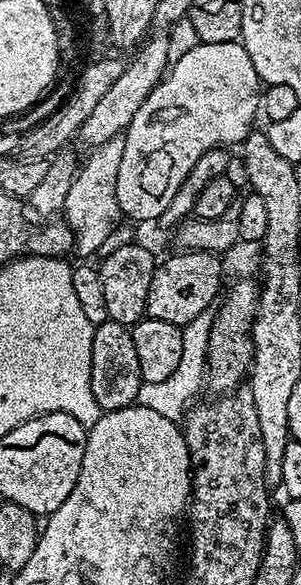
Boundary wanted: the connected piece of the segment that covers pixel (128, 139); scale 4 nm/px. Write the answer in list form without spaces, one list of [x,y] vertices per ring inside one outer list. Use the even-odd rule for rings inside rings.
[[[236,40],[214,44],[199,43],[175,62],[168,69],[165,79],[155,86],[155,90],[151,90],[147,102],[139,106],[139,114],[131,118],[129,127],[123,133],[123,162],[119,162],[117,179],[117,201],[122,217],[133,222],[156,221],[160,218],[167,210],[171,198],[175,198],[175,194],[183,186],[183,178],[191,174],[191,166],[195,166],[195,162],[199,162],[199,158],[203,158],[207,150],[222,143],[221,132],[246,131],[245,84],[257,83],[255,66],[251,66],[251,58],[244,44]]]

